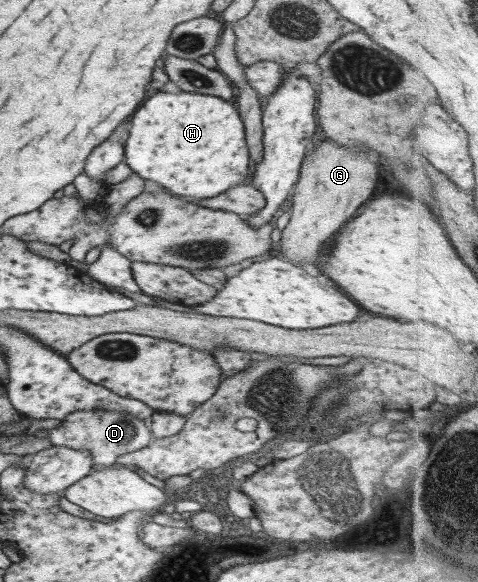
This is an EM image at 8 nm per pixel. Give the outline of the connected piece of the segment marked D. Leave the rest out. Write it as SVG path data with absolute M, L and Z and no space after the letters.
M102 408L99 410L76 410L63 417L57 427L48 430L48 439L55 446L67 446L73 450L86 450L91 455L92 464L107 467L115 463L118 456L139 450L150 443L153 436L148 429L147 423L148 421L131 417L125 412L111 412Z

